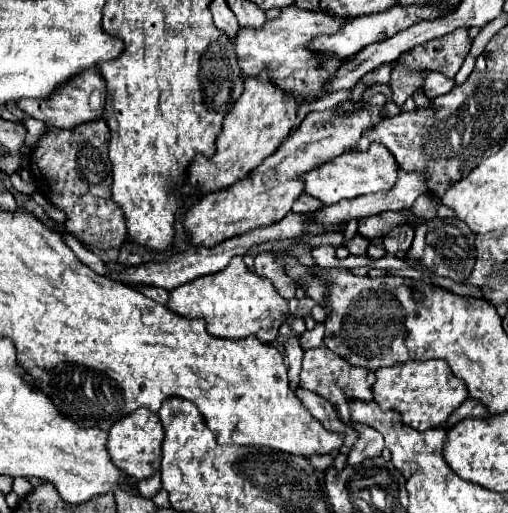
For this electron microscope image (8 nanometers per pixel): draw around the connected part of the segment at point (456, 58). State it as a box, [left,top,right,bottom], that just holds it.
[391,30,471,106]

